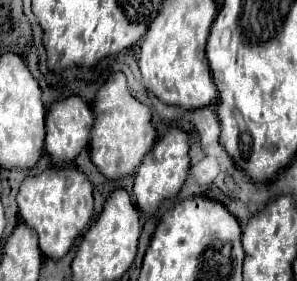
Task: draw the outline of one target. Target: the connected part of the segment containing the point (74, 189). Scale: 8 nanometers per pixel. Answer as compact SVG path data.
M75 165L49 167L39 175L25 177L17 195L17 205L23 223L37 231L41 253L51 259L61 259L85 231L95 213L93 185Z

